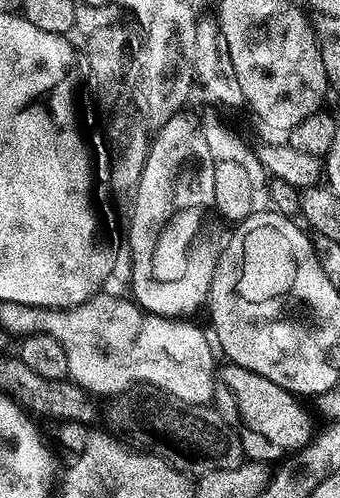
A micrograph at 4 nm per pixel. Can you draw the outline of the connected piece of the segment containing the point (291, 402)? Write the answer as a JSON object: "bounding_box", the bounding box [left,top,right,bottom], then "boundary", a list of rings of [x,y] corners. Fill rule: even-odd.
{"bounding_box":[216,364,316,464],"boundary":[[[226,364],[216,374],[217,381],[234,397],[234,406],[238,409],[238,418],[251,430],[258,434],[255,438],[242,438],[242,453],[247,459],[263,464],[277,463],[289,455],[295,455],[302,447],[308,445],[316,434],[314,422],[310,414],[301,406],[299,399],[289,390],[280,388],[280,384],[272,384],[264,376],[252,372],[243,366]]]}

